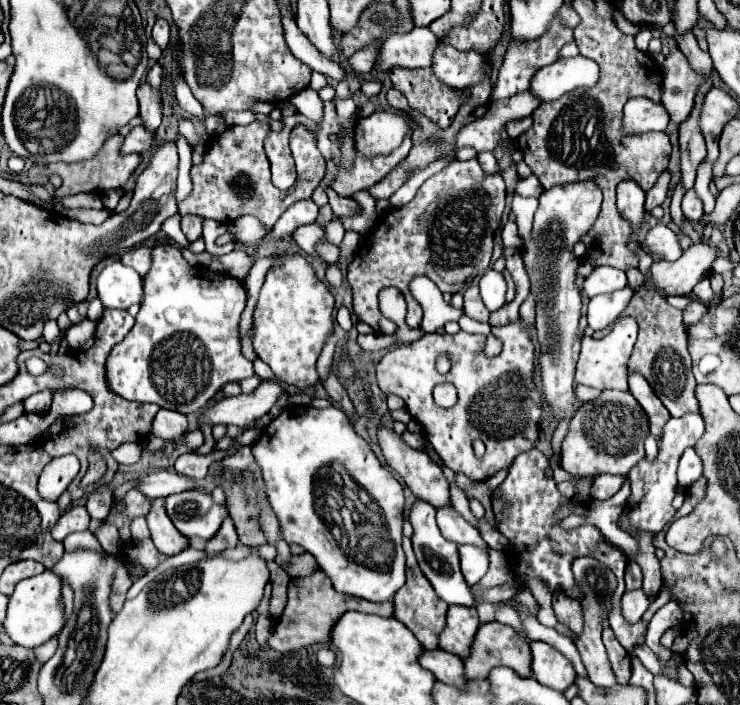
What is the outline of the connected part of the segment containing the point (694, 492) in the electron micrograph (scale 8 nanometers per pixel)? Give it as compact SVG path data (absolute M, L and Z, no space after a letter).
M702 476L702 478L698 478L690 488L686 488L686 494L684 494L684 504L682 504L682 508L674 514L674 520L678 520L678 518L682 518L682 516L686 516L702 498L704 498L704 488L706 488L706 478Z

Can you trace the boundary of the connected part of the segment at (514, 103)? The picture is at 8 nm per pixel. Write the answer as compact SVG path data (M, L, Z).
M528 90L516 94L516 96L508 98L508 100L492 102L486 116L478 118L476 122L472 122L472 124L468 124L468 126L464 126L460 130L456 150L462 148L462 146L472 146L478 152L494 150L502 140L502 132L504 132L506 122L526 118L538 106L540 106L540 98L536 98Z

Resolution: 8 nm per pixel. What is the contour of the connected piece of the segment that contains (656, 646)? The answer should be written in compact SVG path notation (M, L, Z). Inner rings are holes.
M668 602L664 604L654 618L648 624L648 634L646 634L646 644L652 648L652 652L662 660L668 662L672 652L666 652L666 648L660 644L660 636L672 626L680 624L683 621L684 613L676 602Z

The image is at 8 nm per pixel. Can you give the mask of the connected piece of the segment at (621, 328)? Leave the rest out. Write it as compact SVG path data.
M620 318L606 338L602 340L594 340L590 336L582 338L582 352L576 366L576 382L598 390L604 390L604 388L628 390L628 380L626 380L628 360L632 354L632 346L636 342L636 334L638 334L638 324L632 318Z

